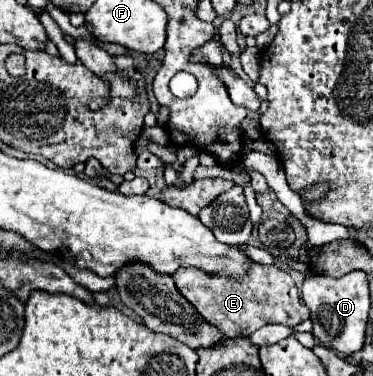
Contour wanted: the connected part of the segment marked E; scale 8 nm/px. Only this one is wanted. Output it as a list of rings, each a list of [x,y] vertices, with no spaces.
[[[252,263],[250,273],[244,279],[226,279],[202,273],[198,269],[178,269],[172,275],[178,291],[196,307],[196,311],[208,321],[214,323],[224,337],[248,337],[256,329],[268,323],[282,323],[288,327],[298,325],[300,321],[310,317],[310,311],[304,303],[300,303],[298,289],[292,277],[274,265]]]

